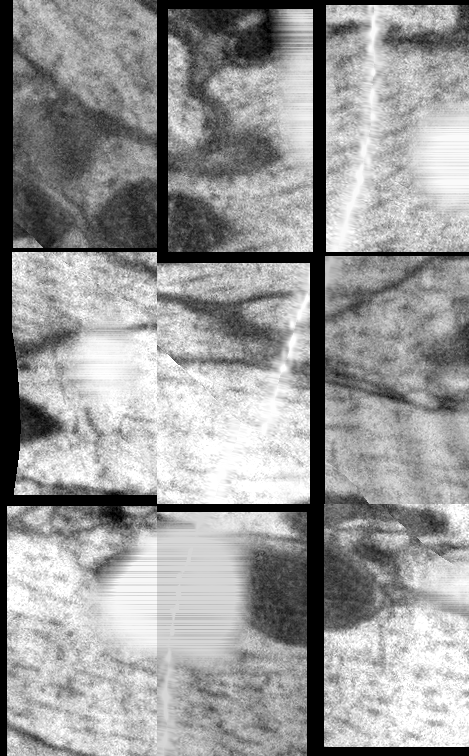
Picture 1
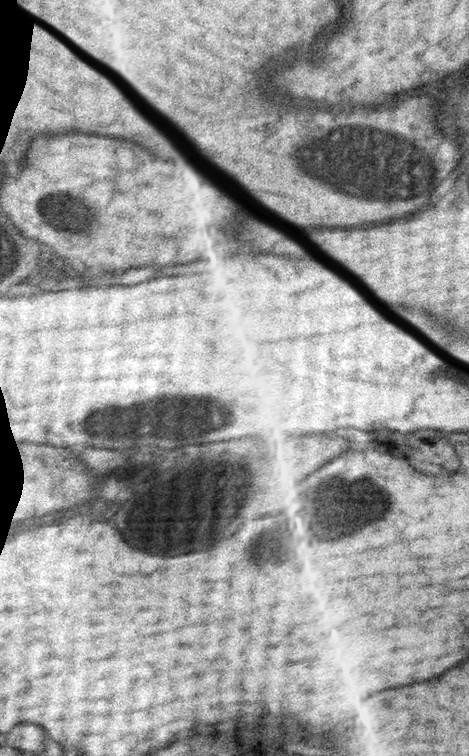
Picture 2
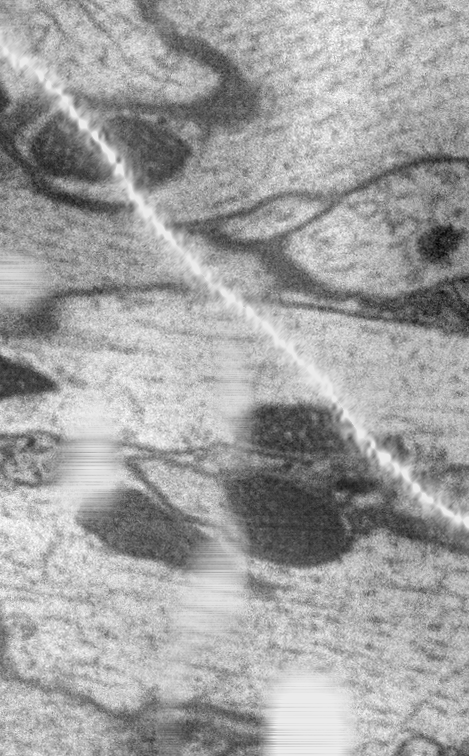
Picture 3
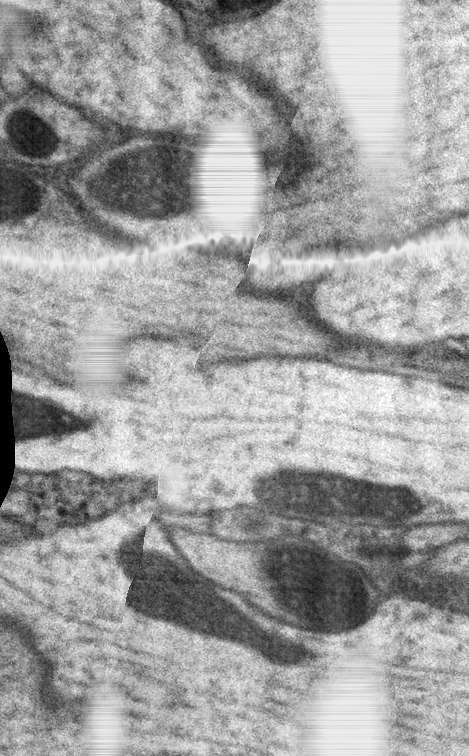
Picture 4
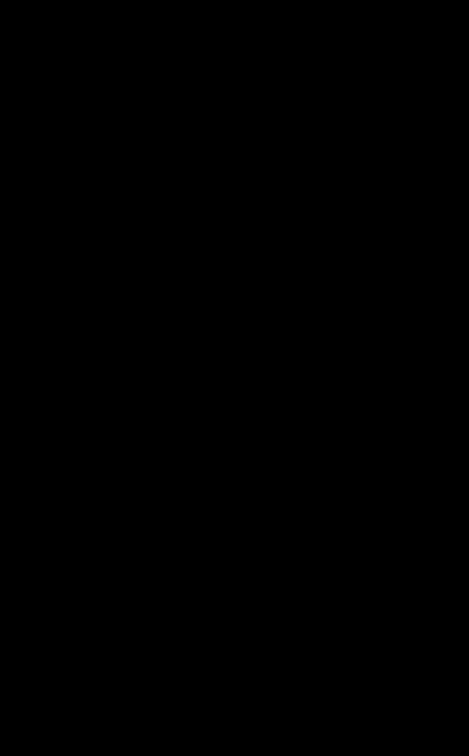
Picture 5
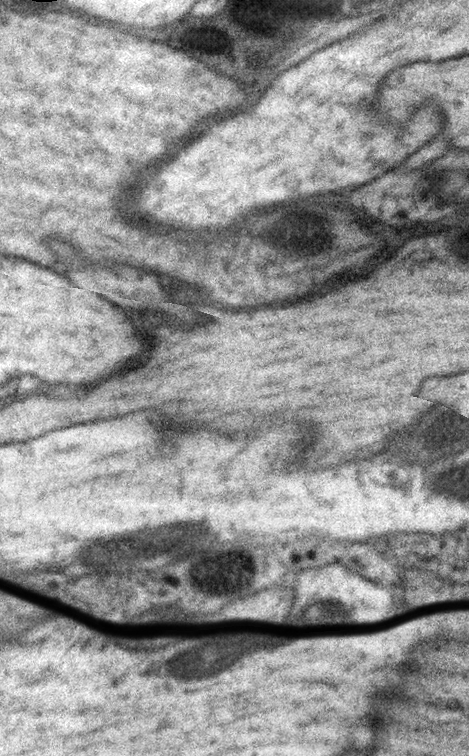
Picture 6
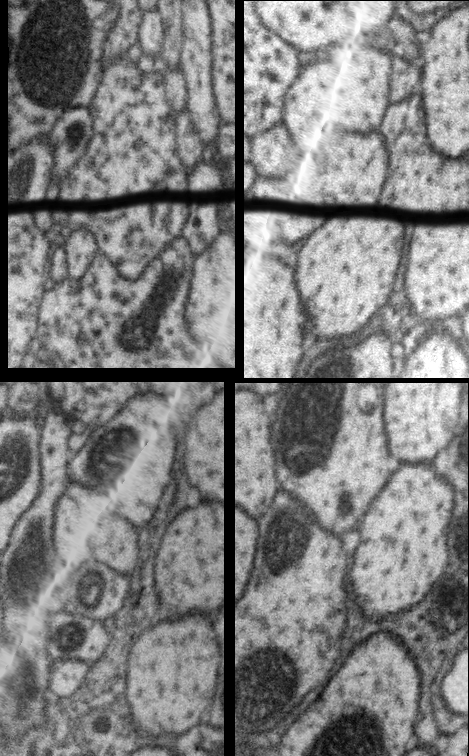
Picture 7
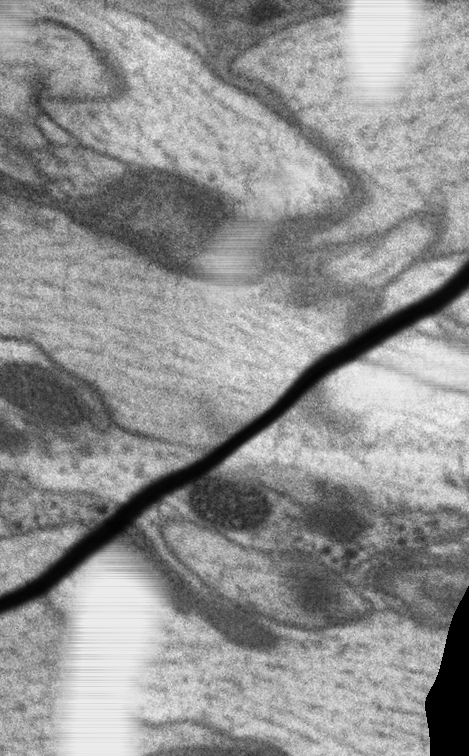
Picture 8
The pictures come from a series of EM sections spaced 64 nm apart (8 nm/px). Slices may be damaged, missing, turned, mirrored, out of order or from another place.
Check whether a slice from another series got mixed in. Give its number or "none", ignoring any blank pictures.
7

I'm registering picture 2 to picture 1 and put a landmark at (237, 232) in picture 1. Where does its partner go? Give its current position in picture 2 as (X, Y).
(300, 160)

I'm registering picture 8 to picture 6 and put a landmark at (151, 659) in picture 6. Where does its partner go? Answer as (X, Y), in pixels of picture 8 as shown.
(300, 635)

